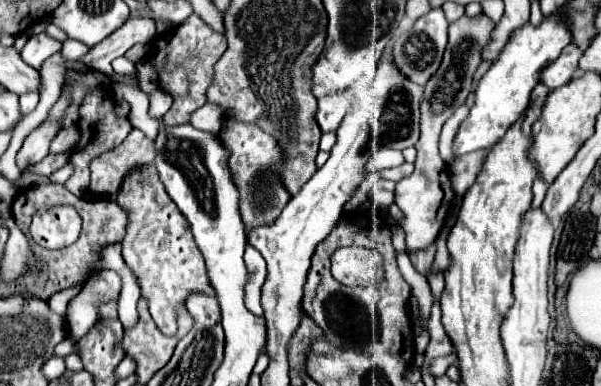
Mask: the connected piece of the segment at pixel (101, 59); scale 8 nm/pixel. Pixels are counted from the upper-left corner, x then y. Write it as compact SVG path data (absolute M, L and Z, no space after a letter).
M131 16L117 32L113 32L113 36L105 38L101 44L93 46L89 50L89 54L85 54L81 58L81 64L111 76L113 74L111 62L115 58L123 56L133 44L137 44L137 42L147 44L153 38L155 38L155 22Z

